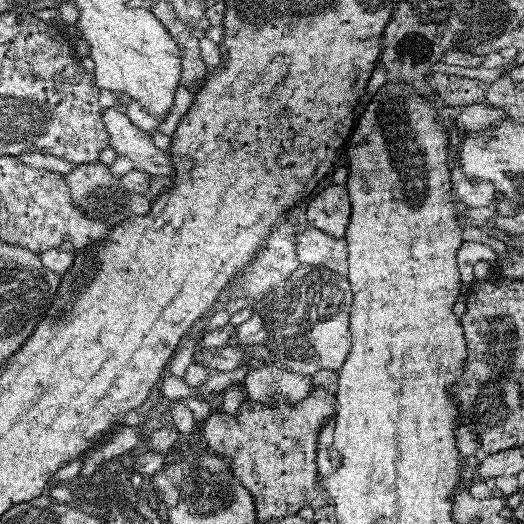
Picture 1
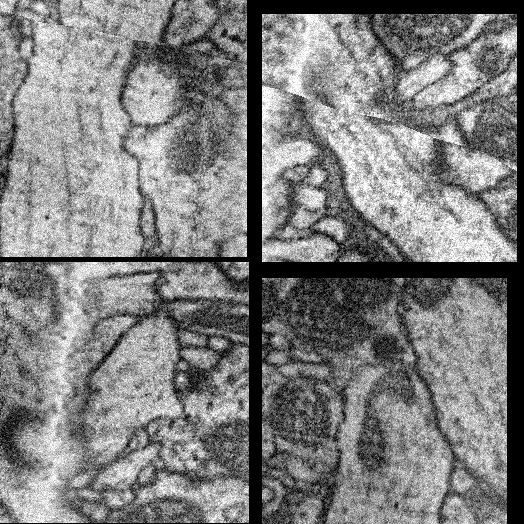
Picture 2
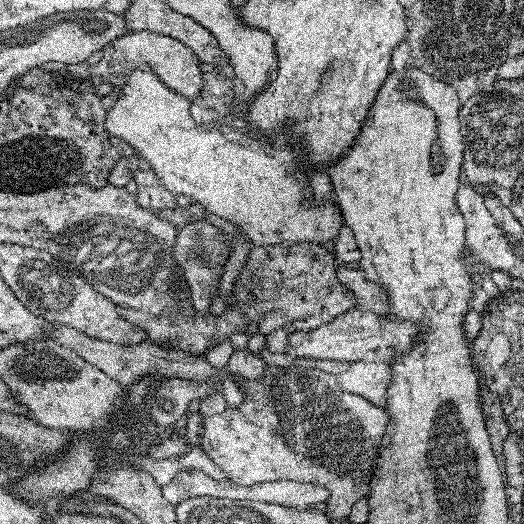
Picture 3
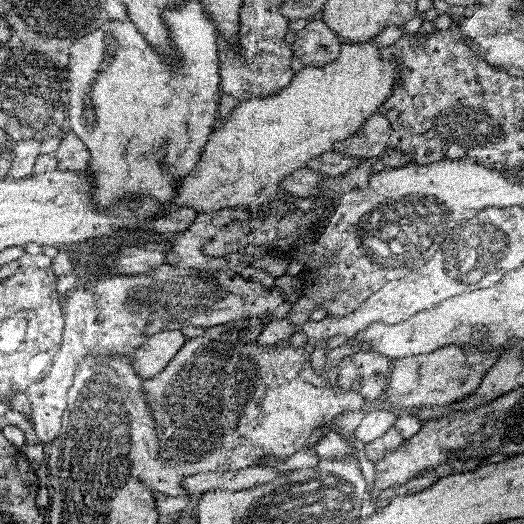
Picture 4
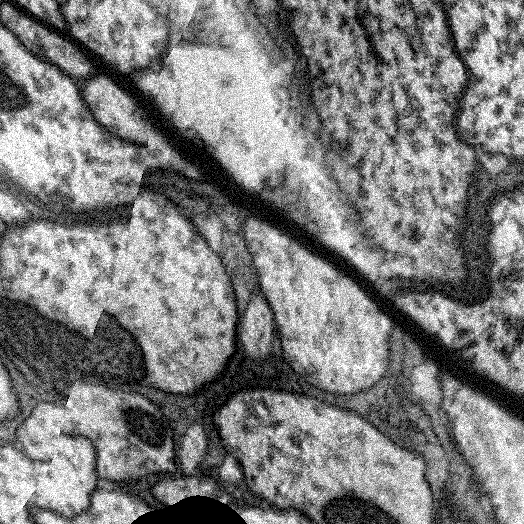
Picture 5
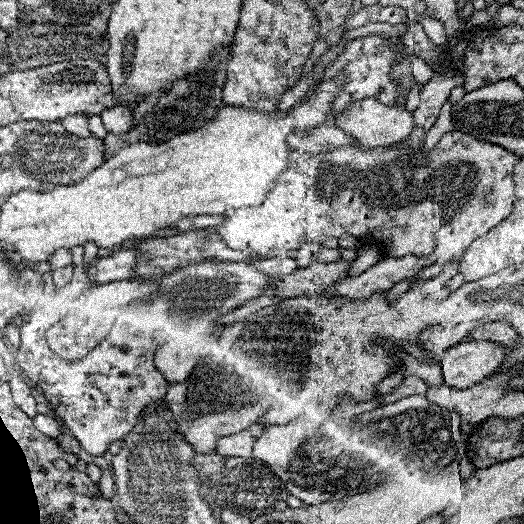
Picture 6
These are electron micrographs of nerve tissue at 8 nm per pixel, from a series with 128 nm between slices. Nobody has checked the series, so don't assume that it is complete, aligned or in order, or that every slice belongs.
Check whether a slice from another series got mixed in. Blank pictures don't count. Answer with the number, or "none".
5

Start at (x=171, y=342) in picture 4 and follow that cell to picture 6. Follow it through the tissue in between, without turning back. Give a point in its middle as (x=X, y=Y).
(x=175, y=361)

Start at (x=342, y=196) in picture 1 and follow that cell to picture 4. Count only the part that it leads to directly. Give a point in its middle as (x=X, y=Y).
(x=175, y=222)

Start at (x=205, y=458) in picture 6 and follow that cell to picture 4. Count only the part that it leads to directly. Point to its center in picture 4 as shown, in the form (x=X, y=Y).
(x=175, y=505)

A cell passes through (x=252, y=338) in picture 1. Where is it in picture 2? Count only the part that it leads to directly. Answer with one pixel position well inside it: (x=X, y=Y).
(x=231, y=78)

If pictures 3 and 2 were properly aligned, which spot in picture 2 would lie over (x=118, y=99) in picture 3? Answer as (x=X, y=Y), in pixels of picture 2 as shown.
(x=154, y=381)

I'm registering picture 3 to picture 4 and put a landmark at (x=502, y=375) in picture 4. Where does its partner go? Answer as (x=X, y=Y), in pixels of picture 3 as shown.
(x=24, y=409)

